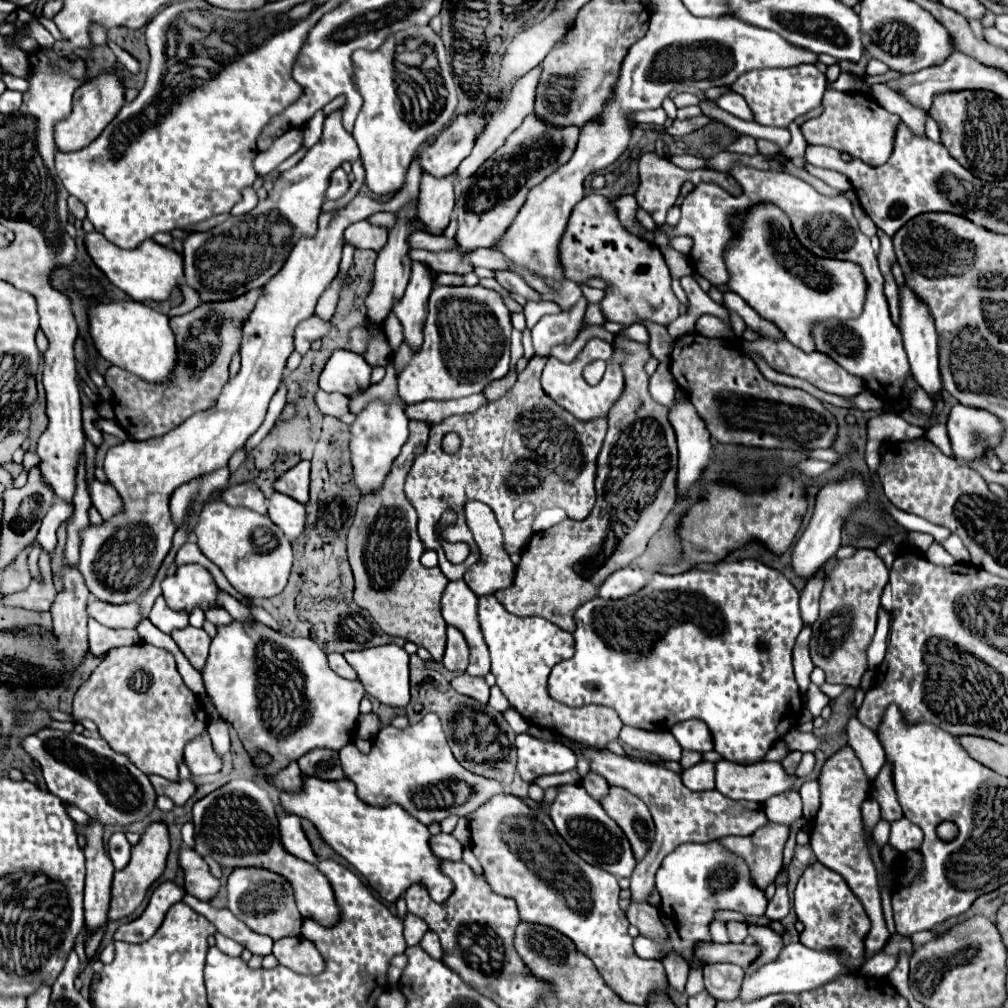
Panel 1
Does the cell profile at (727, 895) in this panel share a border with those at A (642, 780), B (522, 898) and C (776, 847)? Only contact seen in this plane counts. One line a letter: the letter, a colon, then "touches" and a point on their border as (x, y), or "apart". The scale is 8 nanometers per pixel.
A: touches (672, 851)
B: touches (639, 955)
C: touches (744, 861)

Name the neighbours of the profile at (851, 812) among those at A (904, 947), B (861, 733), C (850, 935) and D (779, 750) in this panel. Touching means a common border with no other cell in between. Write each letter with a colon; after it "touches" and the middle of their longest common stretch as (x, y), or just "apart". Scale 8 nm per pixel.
A: touches (883, 944)
B: touches (860, 761)
C: touches (855, 894)
D: apart

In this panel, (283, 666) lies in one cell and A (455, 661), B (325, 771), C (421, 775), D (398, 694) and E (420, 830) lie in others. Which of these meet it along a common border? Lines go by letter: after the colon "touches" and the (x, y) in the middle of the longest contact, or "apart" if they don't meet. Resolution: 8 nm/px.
A: apart
B: touches (318, 747)
C: touches (345, 745)
D: touches (363, 686)
E: touches (265, 751)

